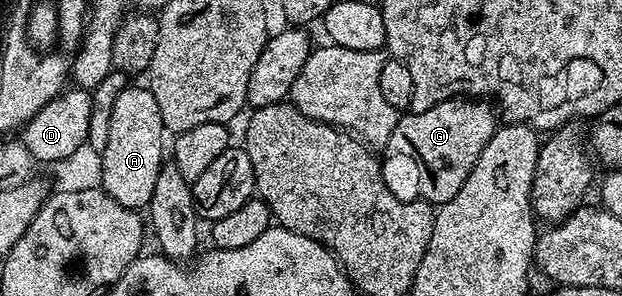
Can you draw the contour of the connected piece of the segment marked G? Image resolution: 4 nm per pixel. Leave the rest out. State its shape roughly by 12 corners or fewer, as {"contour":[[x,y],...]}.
{"contour":[[490,101],[404,113],[385,153],[422,201],[453,200],[489,144]]}

